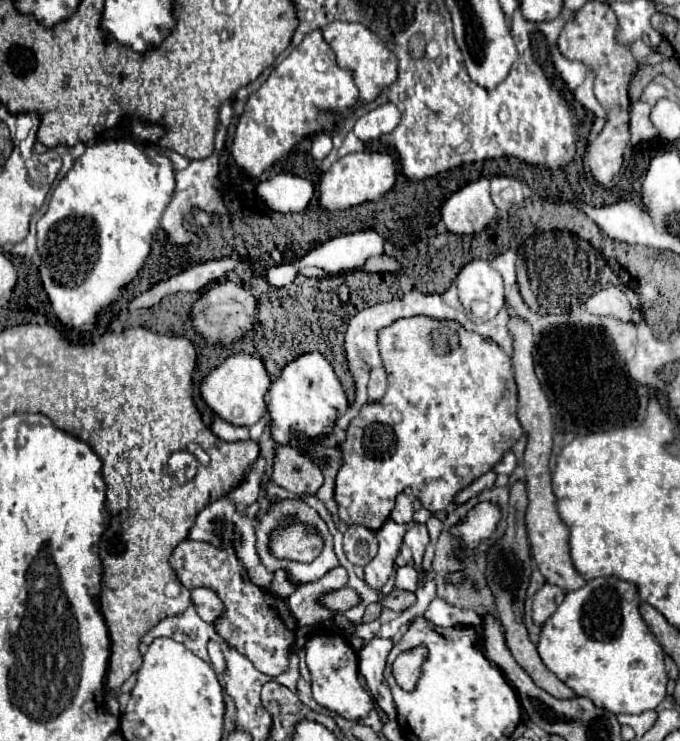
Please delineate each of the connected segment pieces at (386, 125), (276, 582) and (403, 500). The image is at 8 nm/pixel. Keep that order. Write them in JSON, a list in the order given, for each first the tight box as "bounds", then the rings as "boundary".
[{"bounds":[353,102,401,142],"boundary":[[[385,102],[381,106],[361,114],[353,126],[353,134],[363,142],[379,138],[397,126],[399,116],[401,114],[399,114],[397,106],[393,106],[391,102]]]},{"bounds":[269,570,299,598],"boundary":[[[287,570],[273,572],[273,584],[269,588],[269,590],[273,590],[273,594],[277,594],[281,598],[289,598],[297,588],[299,588],[299,582],[295,582]]]},{"bounds":[391,492,413,522],"boundary":[[[401,492],[397,496],[395,508],[391,512],[391,520],[395,520],[395,522],[411,522],[413,520],[413,504],[405,492]]]}]

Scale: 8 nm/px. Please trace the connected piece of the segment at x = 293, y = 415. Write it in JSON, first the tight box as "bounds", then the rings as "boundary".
{"bounds":[265,352,349,444],"boundary":[[[307,352],[289,362],[281,376],[271,384],[265,402],[275,440],[281,444],[291,444],[291,434],[303,432],[307,438],[313,438],[317,434],[329,432],[333,422],[345,412],[349,404],[333,366],[319,352]]]}

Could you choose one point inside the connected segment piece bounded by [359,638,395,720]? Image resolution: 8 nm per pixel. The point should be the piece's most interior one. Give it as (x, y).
(372, 656)

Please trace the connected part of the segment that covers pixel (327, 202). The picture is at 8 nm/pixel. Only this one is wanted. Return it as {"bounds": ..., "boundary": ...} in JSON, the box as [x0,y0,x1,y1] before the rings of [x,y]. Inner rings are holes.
{"bounds":[319,150,395,210],"boundary":[[[361,150],[339,158],[323,176],[319,186],[319,204],[327,210],[345,210],[369,200],[379,200],[395,184],[395,162],[385,152]]]}

